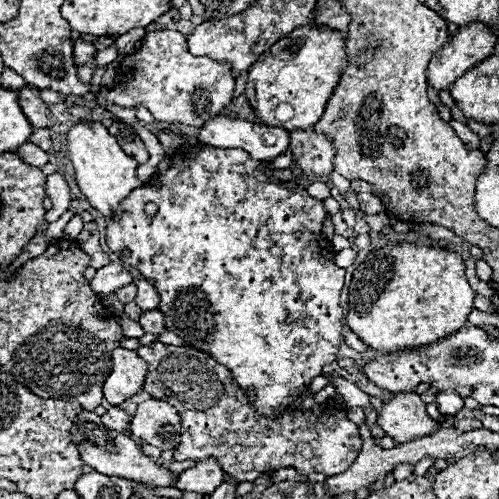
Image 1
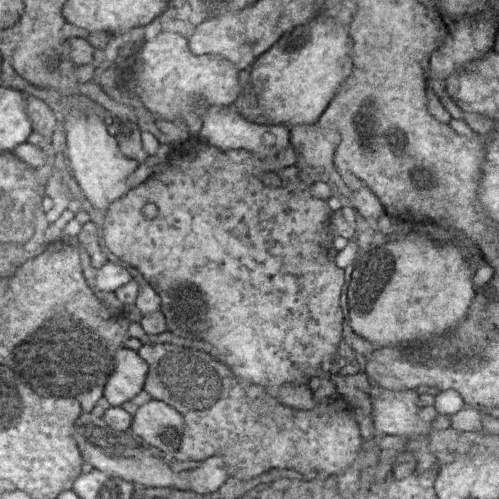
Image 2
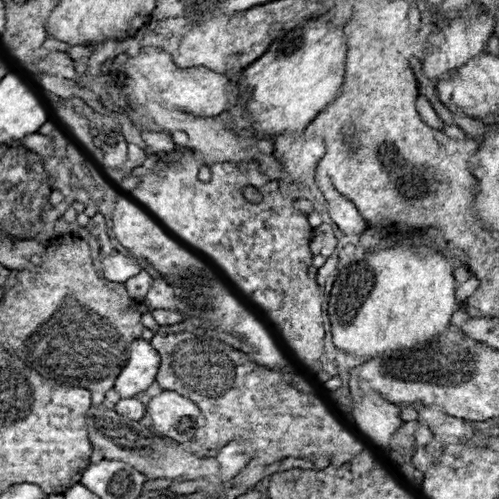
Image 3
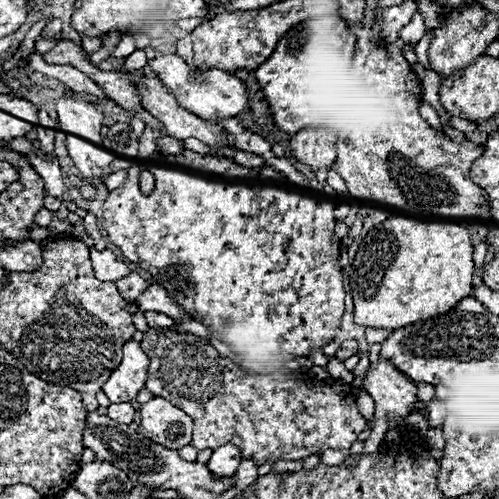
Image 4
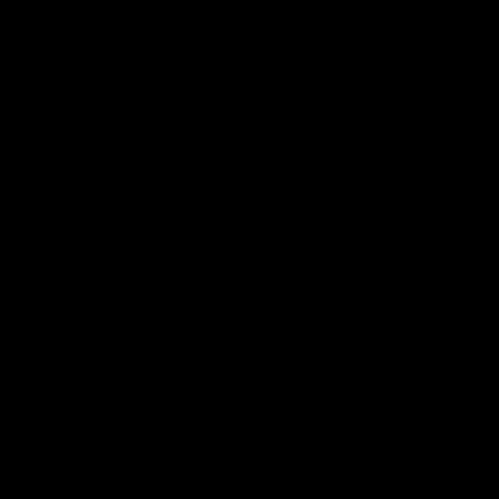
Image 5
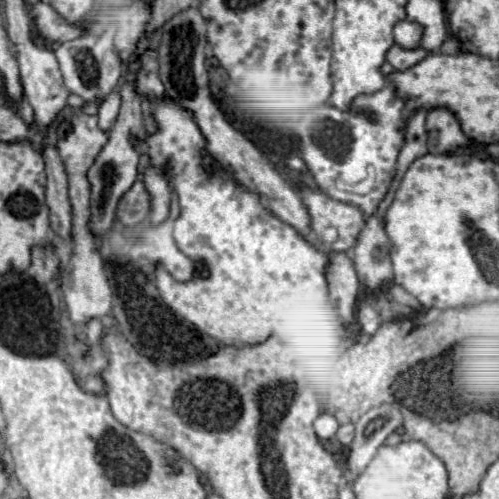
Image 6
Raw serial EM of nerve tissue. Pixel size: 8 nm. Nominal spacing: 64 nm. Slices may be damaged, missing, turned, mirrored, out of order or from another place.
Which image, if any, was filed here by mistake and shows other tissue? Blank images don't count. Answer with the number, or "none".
6

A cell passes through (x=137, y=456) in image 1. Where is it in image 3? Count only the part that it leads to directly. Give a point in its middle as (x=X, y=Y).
(x=119, y=439)

